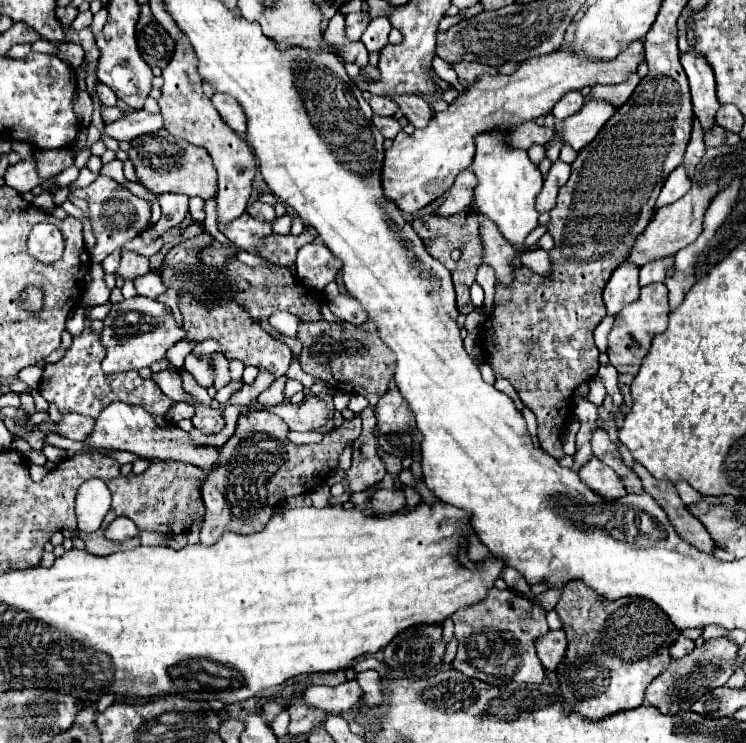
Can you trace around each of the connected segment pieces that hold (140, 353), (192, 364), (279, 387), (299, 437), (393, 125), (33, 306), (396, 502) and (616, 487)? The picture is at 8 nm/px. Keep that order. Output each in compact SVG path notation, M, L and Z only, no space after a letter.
M132 297L112 305L110 313L104 319L104 329L100 341L104 343L106 357L102 359L104 373L132 371L150 367L154 361L164 359L166 351L184 337L184 329L176 327L172 313L166 313L164 305L148 297Z
M188 355L184 369L196 377L196 383L202 387L210 387L212 385L212 369L210 369L210 357L194 357Z
M280 377L280 379L274 379L274 383L270 385L270 389L266 389L264 393L260 393L258 401L262 405L278 405L284 401L284 383L286 383L286 377Z
M290 431L288 433L288 439L296 445L304 445L304 443L318 443L322 441L322 433L296 433L296 431Z
M374 115L372 121L374 121L374 125L380 129L380 133L382 133L386 139L394 139L394 137L402 131L402 127L400 127L400 123L396 121L396 117L380 117L380 115Z
M30 289L24 293L24 303L28 311L38 311L42 307L42 295L40 289Z
M378 489L370 499L370 509L364 509L370 515L394 513L404 507L404 493L402 489Z
M592 457L584 467L580 467L578 475L590 489L598 491L600 495L606 495L606 499L620 499L626 495L620 477L596 457Z

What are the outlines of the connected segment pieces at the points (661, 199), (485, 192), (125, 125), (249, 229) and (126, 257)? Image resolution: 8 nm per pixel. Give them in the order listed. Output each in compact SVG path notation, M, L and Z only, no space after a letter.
M678 167L676 171L672 171L672 175L668 175L668 179L656 199L656 209L678 201L678 197L682 197L690 189L690 183L692 181L690 181L690 177L686 177L684 167Z
M488 133L476 137L476 155L472 171L478 177L474 191L474 207L496 223L506 241L520 247L530 231L538 227L540 213L536 211L536 197L542 191L542 175L538 167L528 159L526 151L504 145L502 133Z
M132 111L124 115L122 119L114 121L112 125L106 125L106 135L114 137L116 141L130 141L134 137L154 133L158 129L164 129L162 115L152 115L148 111Z
M244 213L240 219L232 221L228 227L224 227L224 235L238 247L248 253L256 253L262 243L262 237L272 235L270 223L260 223L248 213Z
M124 251L122 261L116 269L116 275L124 277L124 279L136 279L138 275L146 275L150 271L148 267L148 257L142 257L134 251Z

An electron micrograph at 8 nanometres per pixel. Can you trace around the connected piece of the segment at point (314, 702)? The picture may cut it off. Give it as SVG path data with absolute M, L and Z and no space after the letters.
M346 681L342 685L336 687L328 687L328 685L312 685L304 691L302 699L304 705L310 709L320 709L324 713L342 713L348 711L356 705L356 701L360 699L362 689L358 687L356 681Z

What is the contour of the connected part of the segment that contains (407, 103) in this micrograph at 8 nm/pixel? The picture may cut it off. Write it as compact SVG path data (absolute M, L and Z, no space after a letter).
M392 95L392 99L398 103L402 115L416 127L424 129L428 121L434 119L434 111L426 99L420 95Z

